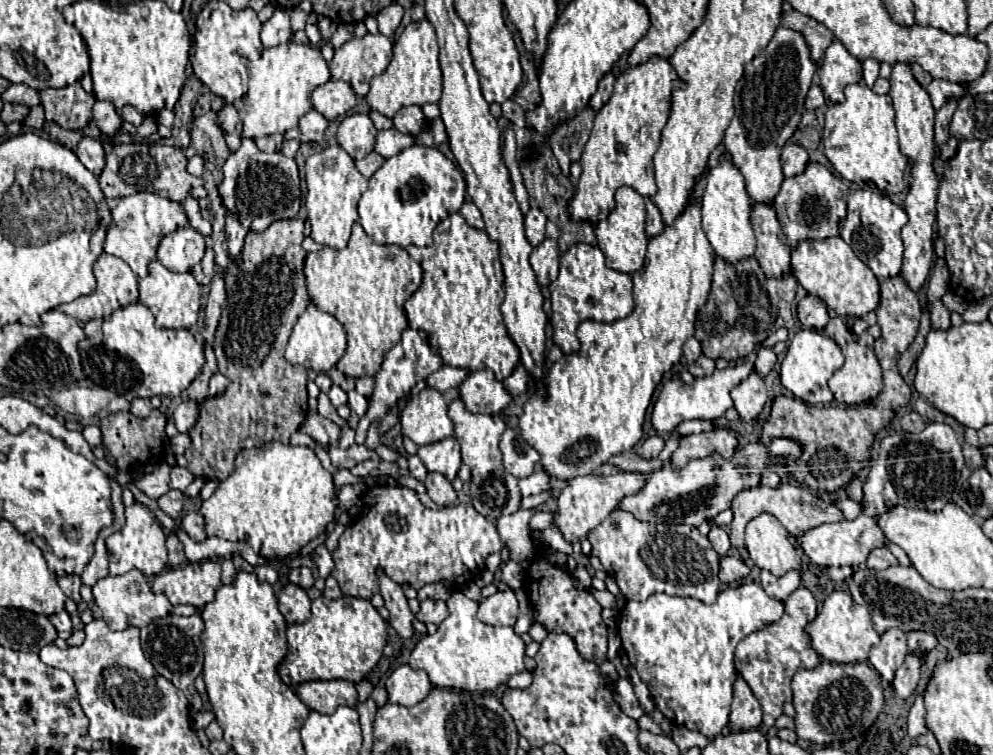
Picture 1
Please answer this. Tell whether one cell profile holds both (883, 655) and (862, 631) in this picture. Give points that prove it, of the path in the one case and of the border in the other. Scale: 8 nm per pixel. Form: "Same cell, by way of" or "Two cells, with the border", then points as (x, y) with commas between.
Two cells, with the border (868, 662), (870, 650), (873, 647), (878, 647), (880, 645), (881, 635)

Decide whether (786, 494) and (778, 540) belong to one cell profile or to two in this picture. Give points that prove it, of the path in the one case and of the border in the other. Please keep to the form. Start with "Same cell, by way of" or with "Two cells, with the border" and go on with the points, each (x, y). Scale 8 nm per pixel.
Two cells, with the border (745, 547), (746, 524), (752, 518), (763, 513), (775, 516), (779, 523), (782, 523), (782, 526), (789, 532), (789, 537), (791, 537)

